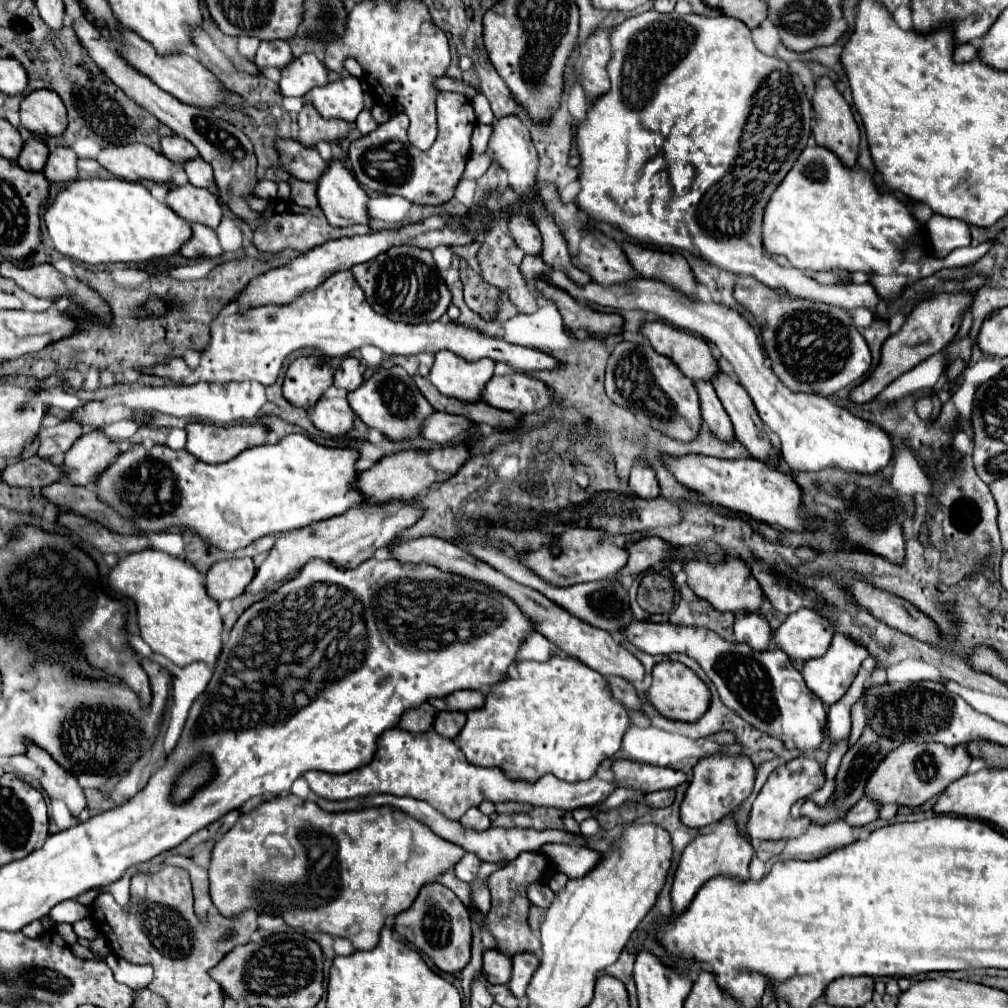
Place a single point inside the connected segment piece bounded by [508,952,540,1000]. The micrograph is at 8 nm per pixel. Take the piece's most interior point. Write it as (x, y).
(525, 964)

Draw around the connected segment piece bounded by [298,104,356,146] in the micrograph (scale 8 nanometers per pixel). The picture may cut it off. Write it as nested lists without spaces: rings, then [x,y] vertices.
[[[304,104],[304,108],[298,114],[298,124],[300,124],[300,132],[298,132],[298,140],[304,146],[314,146],[320,140],[342,140],[344,136],[348,136],[350,130],[356,128],[356,124],[350,124],[340,119],[326,120],[318,114],[318,110],[314,110],[314,106]]]

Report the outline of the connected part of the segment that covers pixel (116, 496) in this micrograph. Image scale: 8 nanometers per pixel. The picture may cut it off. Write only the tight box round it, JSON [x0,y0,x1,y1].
[96,434,364,552]

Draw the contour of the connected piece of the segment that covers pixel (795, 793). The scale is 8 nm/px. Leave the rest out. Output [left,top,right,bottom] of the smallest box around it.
[746,756,824,840]

